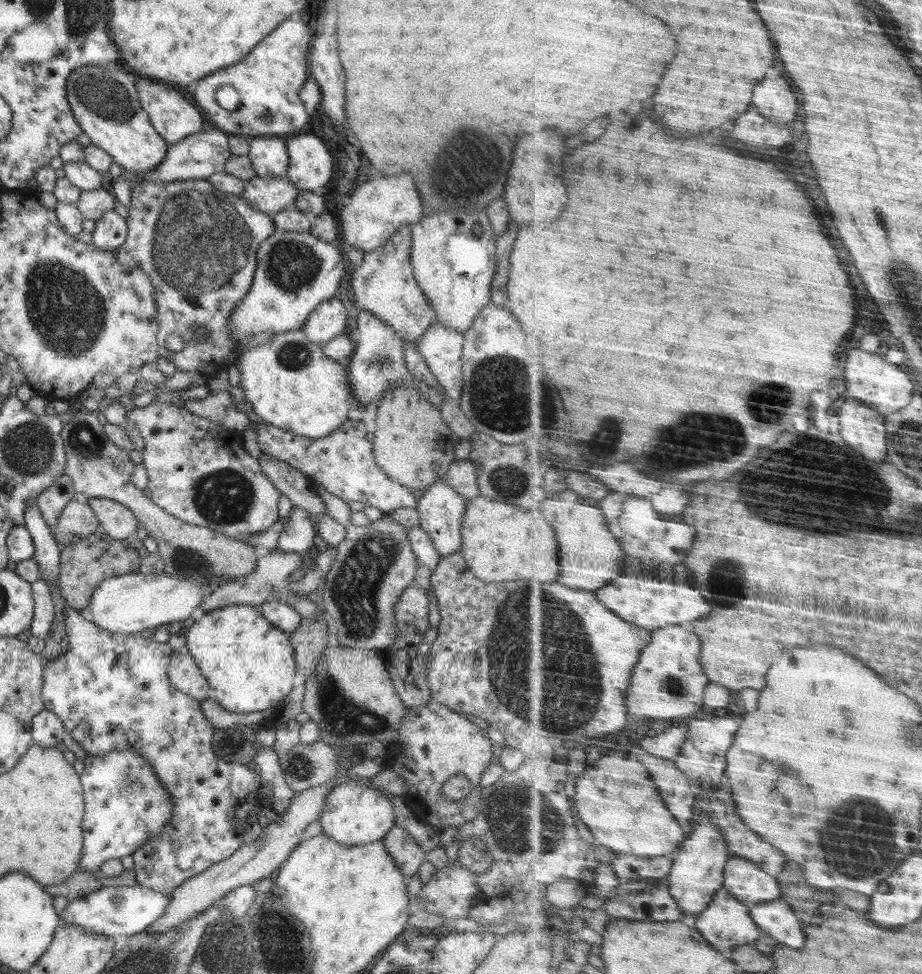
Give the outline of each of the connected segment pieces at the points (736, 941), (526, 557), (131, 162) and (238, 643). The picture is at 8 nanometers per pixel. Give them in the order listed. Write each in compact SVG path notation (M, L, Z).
M722 887L716 893L708 910L702 911L693 921L712 945L718 947L722 952L732 953L736 947L755 944L764 934L762 927L756 923L755 917L752 916L752 910L751 905L738 899L734 893L730 892L730 889Z
M481 494L467 501L460 533L460 552L465 564L486 583L522 579L557 581L562 576L562 545L554 526L542 512L526 512L513 504L496 502Z
M80 66L66 80L66 99L72 107L74 119L82 127L83 132L90 137L91 144L106 151L112 156L113 162L119 164L124 171L141 174L160 167L160 162L168 152L169 144L158 134L158 131L154 130L148 119L148 113L140 105L135 77L136 75L132 72L127 72L121 67Z
M232 605L208 611L188 628L185 638L184 650L191 654L200 673L213 689L213 699L227 712L246 714L269 710L276 707L292 691L296 664L289 634L272 625L255 605Z

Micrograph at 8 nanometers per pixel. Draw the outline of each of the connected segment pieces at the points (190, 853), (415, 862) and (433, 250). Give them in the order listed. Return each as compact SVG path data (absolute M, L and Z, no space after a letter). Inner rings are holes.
M66 604L66 640L68 640L68 652L64 652L63 658L59 658L55 663L45 663L43 671L43 688L42 700L44 709L54 712L60 721L63 723L65 732L70 733L76 742L85 750L88 755L104 755L112 749L136 749L140 751L140 755L154 767L154 773L158 775L158 779L165 785L169 794L173 797L174 810L172 810L172 818L168 820L168 826L164 828L164 832L160 832L160 836L150 838L142 848L136 848L136 852L132 852L134 859L134 870L136 871L136 881L144 887L154 889L156 891L164 891L170 893L179 887L184 881L191 879L193 876L204 872L213 864L227 859L238 847L242 844L241 833L245 828L245 822L251 813L260 807L262 802L258 796L260 774L250 770L246 765L240 763L228 763L220 760L216 753L212 750L211 740L215 732L215 728L205 718L202 711L201 701L192 699L192 696L187 696L172 687L167 676L167 667L170 665L173 650L168 643L156 642L153 638L144 638L140 633L115 633L104 631L102 627L98 627L96 623L86 619L80 610L70 607Z
M396 824L383 838L386 851L407 879L418 872L420 865L427 860L427 852L416 843L412 835Z
M460 208L459 210L454 210L454 212L436 212L434 216L430 216L430 214L425 214L418 223L414 223L409 227L411 229L412 236L410 263L412 263L412 273L414 273L416 281L418 281L418 286L422 288L422 291L424 291L424 295L426 295L426 299L428 299L428 302L430 302L431 306L435 309L435 312L437 312L438 322L444 324L450 329L458 331L459 333L467 334L468 330L473 325L474 320L476 320L476 318L479 316L479 313L484 310L484 308L486 308L491 302L491 283L493 280L494 272L496 272L498 261L495 253L496 244L494 244L494 240L496 240L498 236L496 236L497 232L495 232L494 227L492 227L492 223L490 223L486 210L480 208ZM476 224L480 225L483 230L482 234L478 237L474 237L472 234L473 226Z

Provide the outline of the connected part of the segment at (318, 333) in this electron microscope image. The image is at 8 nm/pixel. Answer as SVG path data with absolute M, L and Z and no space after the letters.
M334 297L321 302L301 329L312 342L323 344L344 335L350 320L344 304Z

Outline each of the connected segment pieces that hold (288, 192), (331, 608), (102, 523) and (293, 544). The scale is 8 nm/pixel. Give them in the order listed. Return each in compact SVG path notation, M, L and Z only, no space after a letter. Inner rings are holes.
M255 177L249 180L242 198L249 202L251 208L258 209L270 218L295 206L297 197L301 194L286 177Z
M383 514L375 522L366 526L346 525L346 536L337 546L336 558L330 564L322 593L323 608L328 618L329 636L342 644L344 649L363 649L381 654L392 647L394 640L400 638L400 627L396 623L394 606L406 586L419 576L419 562L410 546L406 528Z
M90 498L87 502L98 517L100 530L112 538L124 540L137 531L138 519L127 506L107 498Z
M296 508L295 515L290 517L282 528L277 540L277 548L284 552L307 555L307 551L318 542L313 517L304 510Z

